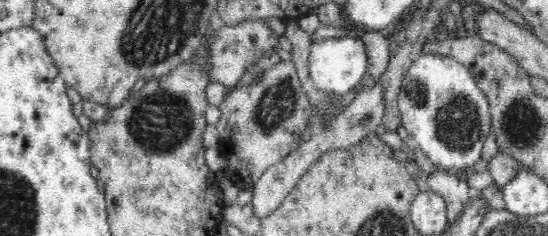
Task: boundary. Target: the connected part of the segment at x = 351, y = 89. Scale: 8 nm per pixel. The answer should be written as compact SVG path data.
M339 36L312 43L308 57L311 81L320 92L334 96L351 96L362 85L367 67L366 53L360 37Z

